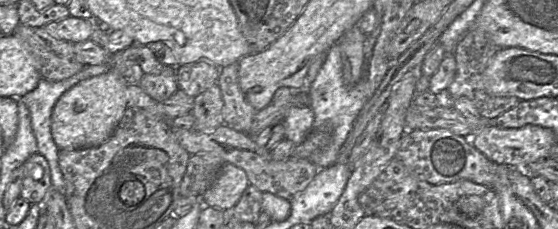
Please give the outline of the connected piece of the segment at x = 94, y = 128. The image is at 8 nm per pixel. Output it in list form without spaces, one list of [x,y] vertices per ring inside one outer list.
[[[107,72],[85,79],[57,101],[51,116],[51,133],[57,147],[81,149],[96,147],[113,135],[127,109],[127,82],[117,72]]]

